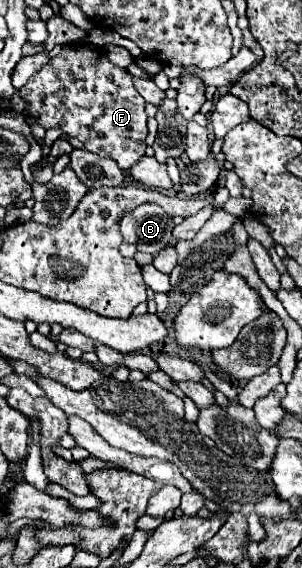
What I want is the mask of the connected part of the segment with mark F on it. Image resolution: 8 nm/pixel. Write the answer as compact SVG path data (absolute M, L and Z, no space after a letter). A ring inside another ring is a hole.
M79 43L65 45L19 93L39 125L63 129L65 135L79 139L87 151L115 159L123 171L131 169L145 155L145 101L135 91L131 75L109 63L103 49L89 49Z

